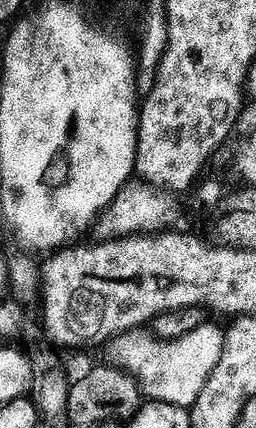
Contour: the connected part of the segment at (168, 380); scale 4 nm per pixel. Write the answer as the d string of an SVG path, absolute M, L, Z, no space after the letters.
M208 322L193 330L193 334L185 334L185 338L176 340L158 340L150 331L139 330L114 337L110 345L110 363L125 372L134 383L136 380L148 401L190 410L201 396L217 362L221 362L224 335L224 329L219 329L215 322Z

